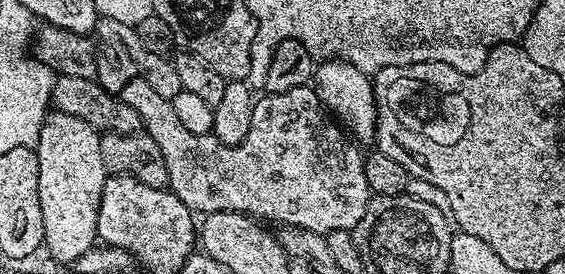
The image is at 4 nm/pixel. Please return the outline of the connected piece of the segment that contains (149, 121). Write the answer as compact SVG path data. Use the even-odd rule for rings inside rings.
M137 80L135 86L135 107L141 116L144 135L151 137L155 146L159 146L163 152L163 162L167 164L169 175L167 187L177 195L179 202L189 207L190 212L244 212L270 225L290 224L293 228L320 234L328 234L340 228L352 230L359 218L363 218L371 199L365 173L365 156L343 131L342 125L330 115L312 87L262 95L262 100L258 99L253 105L245 139L222 142L213 134L191 134L191 130L179 122L172 103L155 94L155 90L151 90L145 80Z

